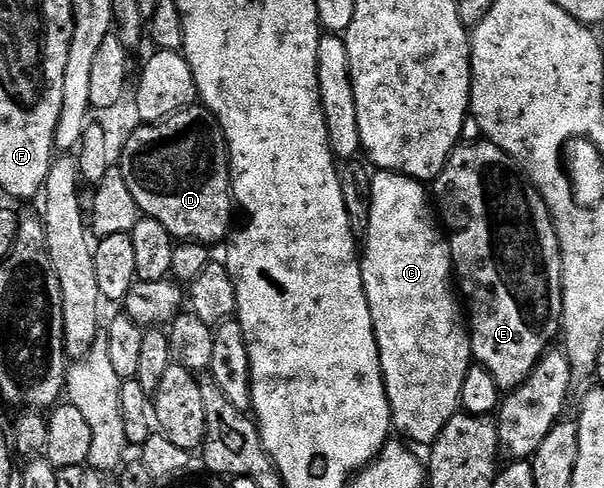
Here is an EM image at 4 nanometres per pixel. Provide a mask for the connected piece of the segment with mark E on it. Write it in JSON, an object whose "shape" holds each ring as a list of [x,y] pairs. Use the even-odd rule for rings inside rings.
{"shape":[[[487,139],[481,140],[481,142],[481,145],[467,145],[467,143],[464,143],[452,150],[452,155],[448,158],[446,167],[434,182],[434,188],[436,188],[436,193],[434,189],[434,205],[438,210],[439,220],[446,230],[448,243],[452,246],[454,277],[458,282],[459,292],[466,302],[466,313],[470,318],[472,355],[475,364],[480,365],[486,371],[490,371],[490,375],[494,375],[494,381],[498,383],[501,391],[513,391],[527,383],[528,377],[536,370],[541,358],[549,352],[550,346],[548,344],[555,337],[557,339],[558,334],[561,332],[564,289],[560,286],[560,282],[564,278],[564,268],[560,262],[560,244],[558,243],[558,235],[552,222],[552,216],[548,210],[548,204],[540,198],[540,192],[528,180],[510,154],[502,151]]]}

